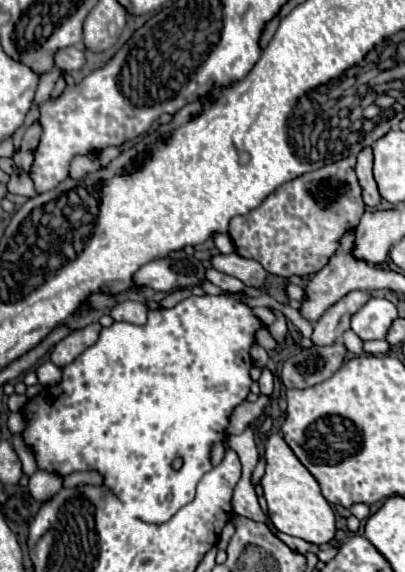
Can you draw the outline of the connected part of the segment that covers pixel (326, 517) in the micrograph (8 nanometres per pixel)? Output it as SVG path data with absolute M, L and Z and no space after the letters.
M272 433L266 441L266 475L262 477L262 491L268 503L268 515L278 531L304 539L314 545L324 545L336 535L336 521L330 503L322 497L316 479L296 459L282 435Z

